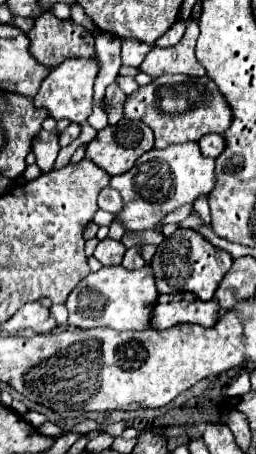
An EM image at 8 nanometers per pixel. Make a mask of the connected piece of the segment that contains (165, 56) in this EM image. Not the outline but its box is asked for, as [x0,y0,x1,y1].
[140,18,206,78]

